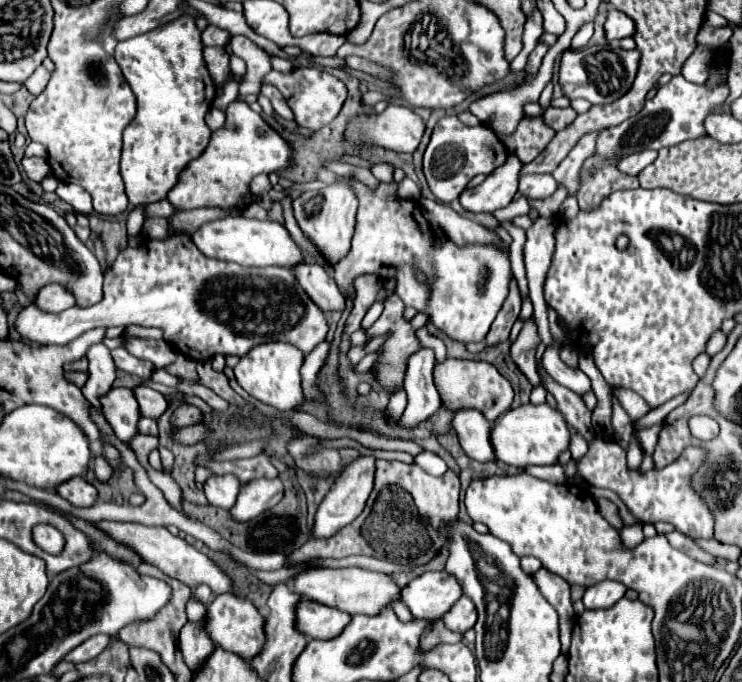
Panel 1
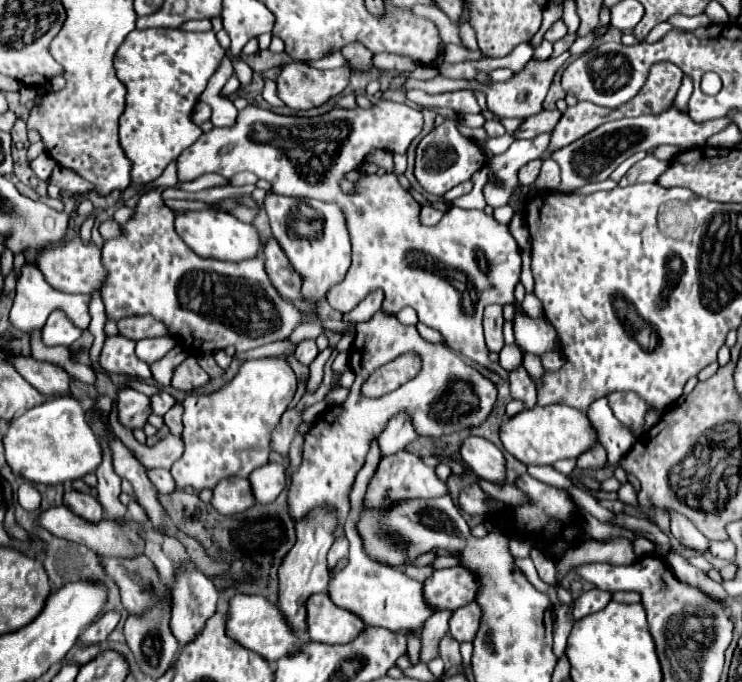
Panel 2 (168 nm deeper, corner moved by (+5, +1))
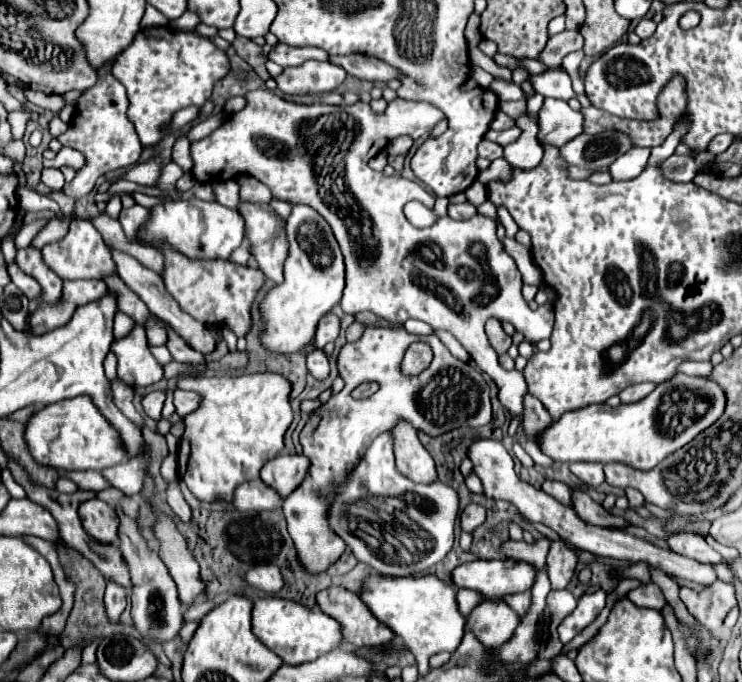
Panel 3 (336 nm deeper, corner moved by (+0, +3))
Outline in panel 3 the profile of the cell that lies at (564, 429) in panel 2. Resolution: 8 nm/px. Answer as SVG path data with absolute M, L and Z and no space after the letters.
M676 373L670 381L636 403L610 407L606 403L588 405L572 413L564 413L554 421L542 437L536 439L542 453L554 461L588 461L588 463L624 463L638 471L650 471L670 453L690 443L704 429L714 425L724 413L726 395L720 385L708 377L688 377Z

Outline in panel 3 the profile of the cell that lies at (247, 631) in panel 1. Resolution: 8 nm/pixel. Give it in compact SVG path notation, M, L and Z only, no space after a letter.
M282 597L256 599L252 611L252 627L254 627L254 635L278 657L282 657L282 661L288 665L316 661L320 655L326 655L344 643L342 627L336 619L332 619L322 611L308 609L306 605Z

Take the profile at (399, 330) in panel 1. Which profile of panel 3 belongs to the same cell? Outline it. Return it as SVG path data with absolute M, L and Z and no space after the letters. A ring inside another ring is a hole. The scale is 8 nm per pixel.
M366 327L358 341L346 343L340 349L338 371L346 385L326 405L320 405L306 421L300 433L300 443L304 455L310 459L310 469L304 477L304 483L284 499L288 533L294 539L302 567L312 575L332 567L346 551L346 543L328 525L328 505L322 495L330 489L332 481L342 481L346 477L346 473L362 459L370 447L370 441L378 437L378 433L392 429L398 419L410 421L416 431L422 431L430 437L442 435L456 427L482 427L492 419L488 395L490 389L484 377L476 367L452 357L452 353L436 335L418 337L410 335L404 327ZM414 341L428 343L432 347L434 359L420 375L408 377L402 375L400 361L408 345ZM362 381L378 381L378 395L372 395L364 401L352 399L352 389Z

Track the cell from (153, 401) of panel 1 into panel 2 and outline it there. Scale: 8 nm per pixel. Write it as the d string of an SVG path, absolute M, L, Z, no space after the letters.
M159 391L159 393L155 393L151 397L151 409L159 417L163 417L173 407L173 403L175 403L175 399L169 393L165 393L165 391Z

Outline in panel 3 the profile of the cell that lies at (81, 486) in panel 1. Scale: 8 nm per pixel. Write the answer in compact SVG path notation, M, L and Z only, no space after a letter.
M100 499L84 501L78 509L84 531L90 539L110 545L118 541L118 513Z

